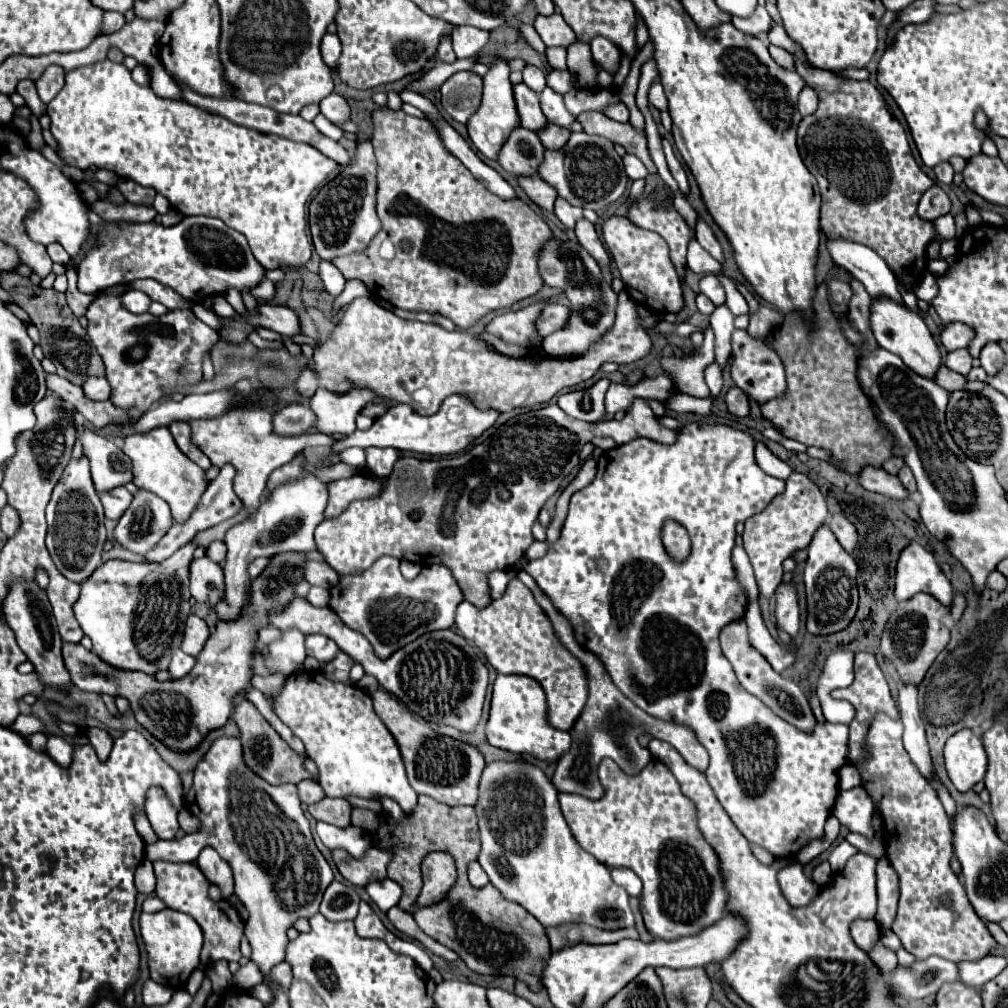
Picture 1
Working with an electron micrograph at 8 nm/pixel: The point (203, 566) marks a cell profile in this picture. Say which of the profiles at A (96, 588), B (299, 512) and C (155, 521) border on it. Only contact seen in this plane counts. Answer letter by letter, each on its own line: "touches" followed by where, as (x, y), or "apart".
A: touches (189, 577)
B: touches (223, 585)
C: apart

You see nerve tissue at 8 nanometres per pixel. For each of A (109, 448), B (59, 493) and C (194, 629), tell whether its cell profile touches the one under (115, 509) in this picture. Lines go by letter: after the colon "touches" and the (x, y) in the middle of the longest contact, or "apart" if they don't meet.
A: touches (110, 489)
B: touches (102, 504)
C: apart

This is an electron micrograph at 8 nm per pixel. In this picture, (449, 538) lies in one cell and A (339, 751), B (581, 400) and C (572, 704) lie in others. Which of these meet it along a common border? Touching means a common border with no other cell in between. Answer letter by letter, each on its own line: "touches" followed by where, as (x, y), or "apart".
A: apart
B: touches (576, 418)
C: touches (477, 606)

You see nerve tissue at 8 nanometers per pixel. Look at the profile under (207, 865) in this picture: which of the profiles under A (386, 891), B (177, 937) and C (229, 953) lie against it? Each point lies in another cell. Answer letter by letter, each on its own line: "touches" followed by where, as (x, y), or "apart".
A: apart
B: apart
C: touches (202, 872)

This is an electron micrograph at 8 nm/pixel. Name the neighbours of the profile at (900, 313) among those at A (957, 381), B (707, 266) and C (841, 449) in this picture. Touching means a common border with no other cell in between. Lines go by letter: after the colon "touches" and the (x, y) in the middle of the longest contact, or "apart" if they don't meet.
A: touches (937, 370)
B: apart
C: touches (870, 326)

